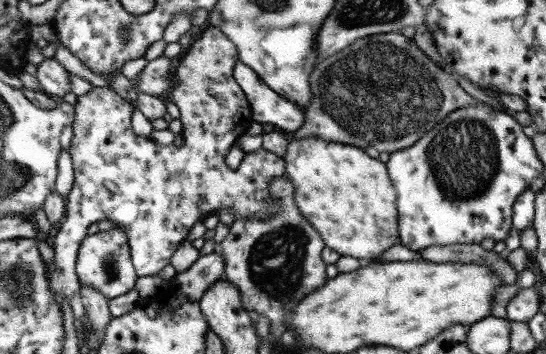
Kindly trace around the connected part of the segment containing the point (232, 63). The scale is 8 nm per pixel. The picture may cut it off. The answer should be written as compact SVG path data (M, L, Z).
M213 25L206 28L202 36L180 57L180 64L174 73L176 84L168 94L168 100L180 110L184 127L180 146L161 145L151 137L139 135L132 127L133 106L130 106L127 97L121 97L111 88L94 87L88 94L77 97L73 137L68 150L74 163L75 182L66 198L66 216L54 238L54 269L48 273L59 305L61 296L67 297L70 303L82 289L82 281L78 276L78 255L83 240L88 236L87 227L93 223L107 219L115 227L127 232L134 266L140 277L143 277L161 273L172 262L176 249L189 239L193 227L208 215L217 215L218 211L226 207L234 211L236 219L253 219L256 215L276 213L276 207L280 205L270 194L270 185L286 176L285 158L261 147L246 153L237 169L227 163L227 156L233 146L248 133L254 122L250 99L234 75L239 60L238 48L221 29Z

